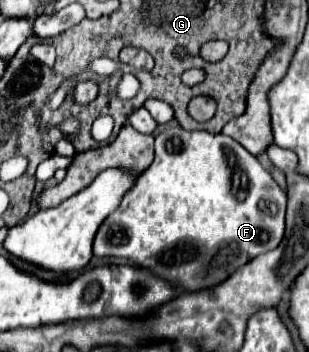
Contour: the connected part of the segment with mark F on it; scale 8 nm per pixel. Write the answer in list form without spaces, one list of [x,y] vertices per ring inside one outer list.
[[[170,125],[168,129],[164,129],[158,137],[156,137],[156,157],[152,161],[152,165],[138,177],[136,185],[124,195],[122,199],[124,203],[110,215],[106,217],[106,221],[100,225],[96,237],[94,237],[94,255],[96,257],[124,257],[130,259],[136,265],[144,265],[148,269],[152,269],[154,273],[166,277],[172,283],[180,283],[184,285],[188,291],[198,291],[198,289],[206,289],[206,287],[214,287],[216,283],[224,281],[232,271],[236,271],[238,267],[242,267],[246,261],[250,261],[252,257],[266,253],[274,247],[280,245],[282,237],[284,237],[284,213],[286,213],[286,193],[280,191],[280,187],[274,183],[272,175],[262,169],[262,165],[258,163],[258,159],[248,153],[240,143],[236,143],[234,139],[226,137],[226,135],[212,135],[208,131],[186,131],[180,125]]]

